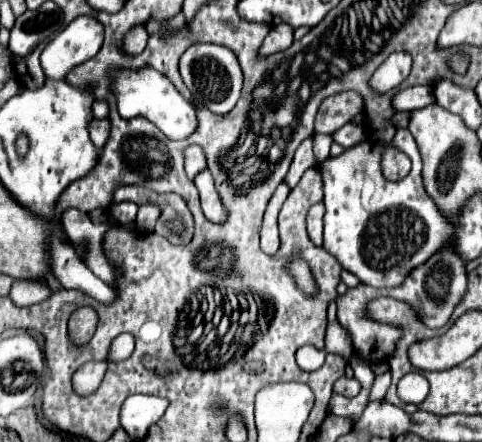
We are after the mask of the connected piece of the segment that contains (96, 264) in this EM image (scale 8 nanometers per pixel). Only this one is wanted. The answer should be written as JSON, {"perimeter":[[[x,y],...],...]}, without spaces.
{"perimeter":[[[69,208],[63,211],[63,223],[65,223],[65,231],[71,237],[71,241],[75,245],[79,245],[81,249],[85,249],[83,259],[87,263],[87,267],[105,283],[113,283],[115,279],[115,269],[109,265],[109,261],[103,255],[102,240],[105,233],[117,225],[115,219],[107,221],[105,224],[94,224],[88,214],[79,211],[76,208]]]}

